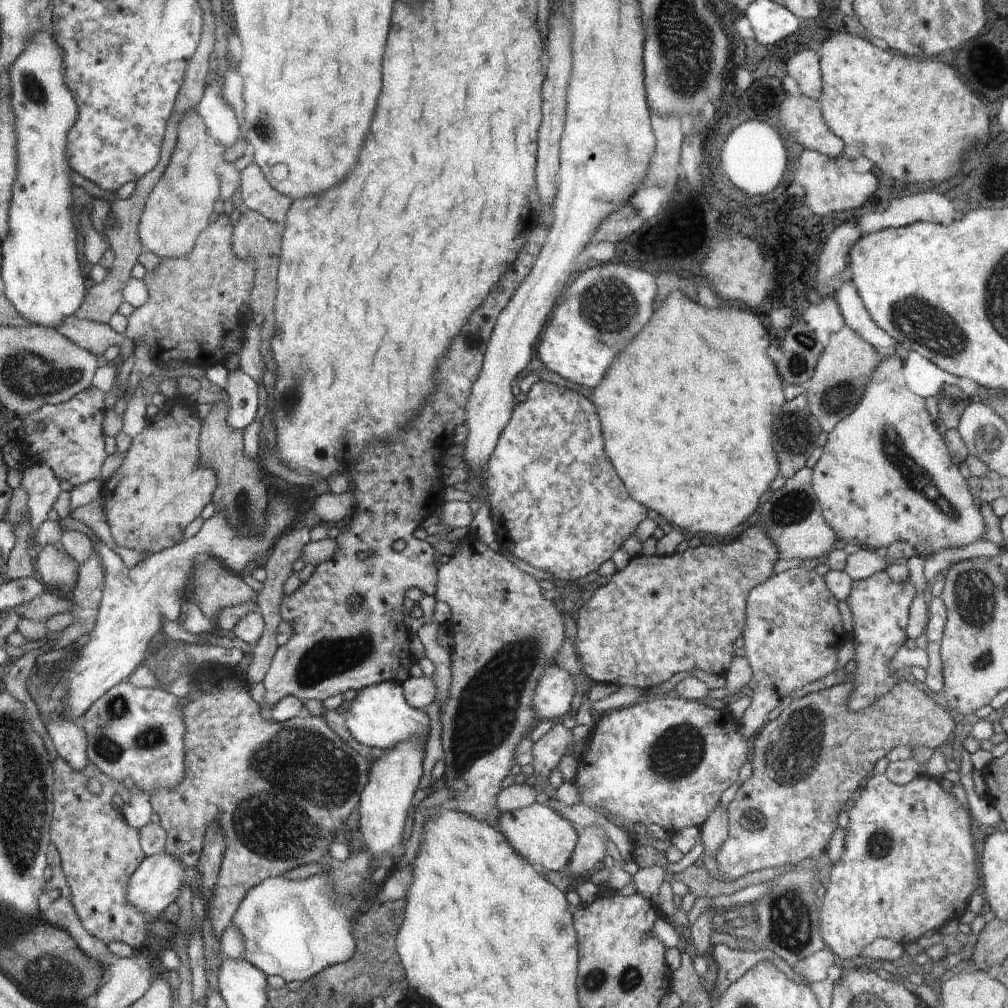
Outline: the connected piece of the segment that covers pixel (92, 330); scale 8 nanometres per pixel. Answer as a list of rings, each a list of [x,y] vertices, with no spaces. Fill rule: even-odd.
[[[75,315],[66,317],[65,322],[56,329],[73,344],[99,358],[106,348],[126,344],[126,338],[124,338],[126,336],[123,333],[114,332],[109,325],[78,319]]]

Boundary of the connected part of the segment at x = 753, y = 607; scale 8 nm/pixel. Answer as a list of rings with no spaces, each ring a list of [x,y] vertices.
[[[796,566],[782,574],[773,575],[748,594],[742,638],[746,650],[745,658],[757,682],[754,690],[747,691],[752,698],[752,703],[739,720],[740,734],[744,734],[744,738],[749,739],[764,728],[772,710],[784,706],[790,700],[793,691],[826,677],[836,670],[839,651],[852,638],[852,634],[842,628],[838,598],[828,590],[824,576],[818,574],[816,568],[805,569]]]

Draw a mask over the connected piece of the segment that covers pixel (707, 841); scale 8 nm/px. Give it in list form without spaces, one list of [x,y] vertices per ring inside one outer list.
[[[717,805],[701,827],[704,856],[716,860],[716,852],[724,844],[724,840],[727,840],[728,830],[727,811],[722,806]]]

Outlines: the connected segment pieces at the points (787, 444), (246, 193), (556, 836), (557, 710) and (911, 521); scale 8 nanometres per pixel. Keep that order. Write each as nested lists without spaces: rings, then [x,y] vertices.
[[[805,394],[796,396],[794,400],[785,402],[780,410],[780,414],[776,414],[774,422],[772,422],[772,444],[774,444],[776,456],[780,458],[779,475],[790,479],[806,466],[806,460],[810,458],[812,450],[816,449],[816,440],[821,434],[820,424],[816,422],[816,418],[810,414],[808,408],[808,398]]]
[[[254,163],[240,172],[240,188],[245,208],[259,211],[268,219],[285,224],[286,214],[293,201],[276,192],[262,174],[262,170]]]
[[[535,803],[518,811],[500,813],[496,827],[508,838],[512,850],[535,868],[550,872],[559,873],[567,869],[578,844],[579,834],[570,821],[544,804]]]
[[[548,664],[536,692],[532,698],[532,708],[536,718],[545,720],[563,720],[573,715],[572,699],[577,687],[574,678],[558,664]]]
[[[888,356],[880,360],[880,366],[876,368],[876,374],[872,374],[872,378],[866,384],[864,394],[860,396],[860,402],[852,414],[844,418],[835,428],[828,434],[828,440],[824,447],[820,448],[822,454],[812,468],[812,489],[820,507],[822,508],[822,516],[824,520],[836,534],[837,539],[858,540],[861,544],[866,544],[869,548],[877,550],[879,547],[884,548],[891,546],[894,542],[908,542],[914,546],[914,551],[920,557],[928,557],[932,554],[940,553],[940,550],[960,550],[964,546],[970,546],[974,542],[984,540],[986,536],[986,523],[984,516],[980,510],[980,504],[976,503],[974,496],[970,494],[967,479],[960,473],[959,467],[951,460],[949,450],[944,439],[937,432],[936,424],[932,422],[929,412],[926,410],[925,399],[911,392],[907,388],[907,383],[903,374],[903,362],[901,358],[896,356]]]

